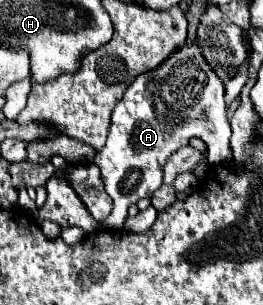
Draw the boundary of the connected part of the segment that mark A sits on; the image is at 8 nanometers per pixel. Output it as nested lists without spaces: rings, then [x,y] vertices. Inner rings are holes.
[[[196,41],[178,49],[178,53],[168,57],[158,69],[142,73],[114,107],[108,141],[94,157],[94,163],[102,173],[104,189],[114,203],[112,213],[102,225],[112,231],[122,229],[130,203],[138,203],[142,197],[152,197],[162,185],[162,165],[166,163],[166,157],[188,145],[192,137],[200,137],[208,143],[210,165],[230,165],[230,133],[224,83],[218,81],[210,65],[206,65]]]

